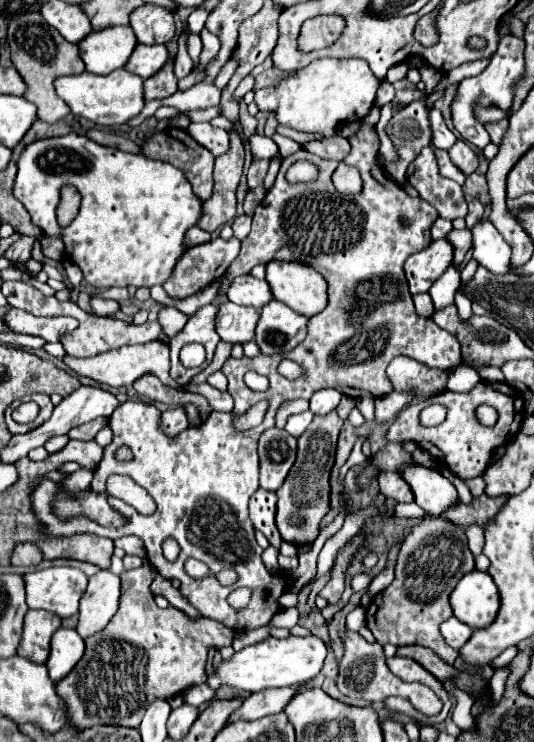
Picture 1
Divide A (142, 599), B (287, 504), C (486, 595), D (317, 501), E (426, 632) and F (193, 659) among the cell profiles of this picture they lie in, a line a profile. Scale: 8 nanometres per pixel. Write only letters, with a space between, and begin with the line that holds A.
A F
B D
C
E

